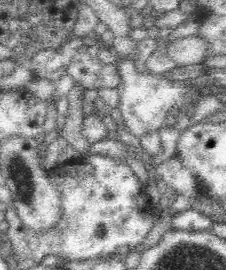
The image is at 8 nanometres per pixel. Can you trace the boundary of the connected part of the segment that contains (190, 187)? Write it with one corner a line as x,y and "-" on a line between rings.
178,157
166,159
154,168
162,182
174,188
173,203
167,208
174,215
191,208
192,198
200,192
197,177

